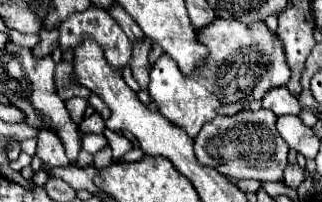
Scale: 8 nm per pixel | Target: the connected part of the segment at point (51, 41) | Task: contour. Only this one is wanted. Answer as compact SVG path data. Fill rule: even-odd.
M53 29L53 31L41 31L39 33L41 41L39 45L33 49L33 55L35 57L45 57L45 55L51 55L53 49L57 47L57 39L59 39L59 31Z

